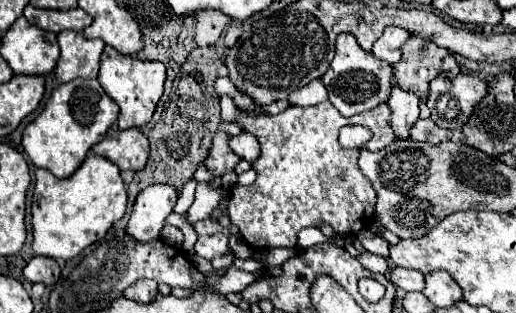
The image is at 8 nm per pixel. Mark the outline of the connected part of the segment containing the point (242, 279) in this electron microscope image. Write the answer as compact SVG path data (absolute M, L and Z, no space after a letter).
M230 267L228 269L228 273L218 281L218 279L208 279L208 285L210 287L214 287L216 291L220 291L220 293L242 293L252 281L256 279L256 275L252 275L252 273L246 273L246 271L242 271L242 269L236 269L236 267Z

